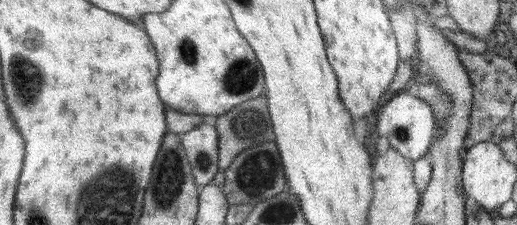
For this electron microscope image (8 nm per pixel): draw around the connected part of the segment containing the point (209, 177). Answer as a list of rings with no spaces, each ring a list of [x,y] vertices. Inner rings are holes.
[[[213,120],[199,123],[180,138],[192,166],[195,184],[200,188],[213,183],[219,169],[219,135]]]

